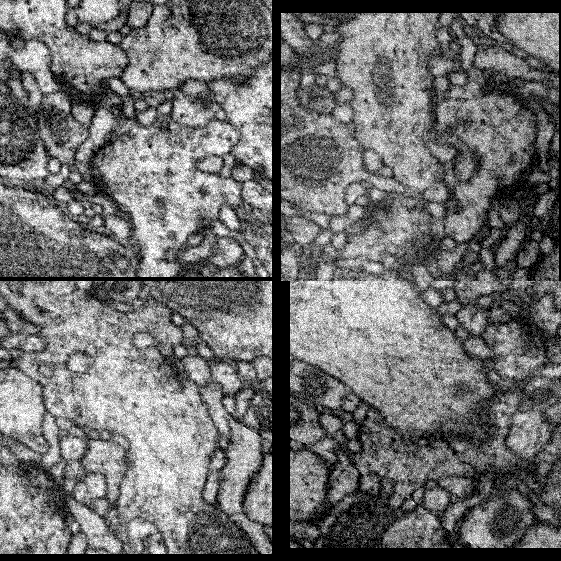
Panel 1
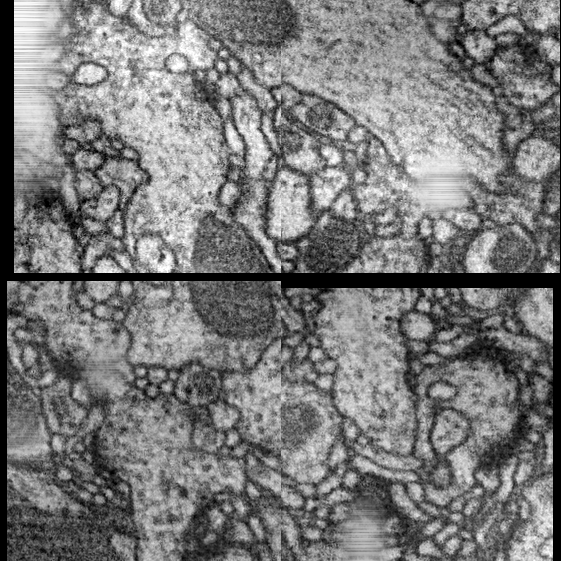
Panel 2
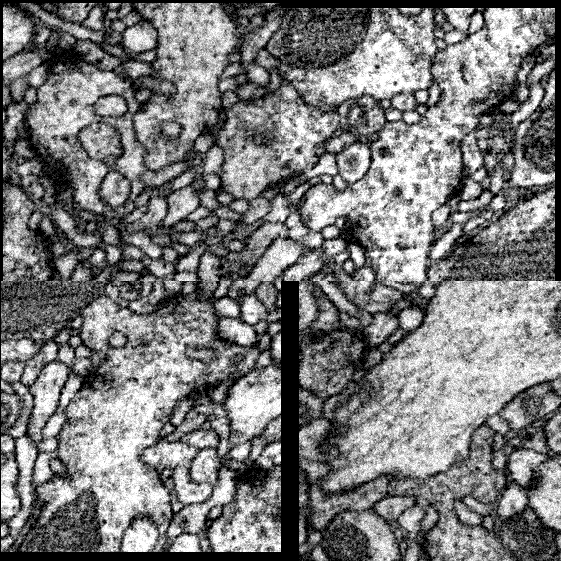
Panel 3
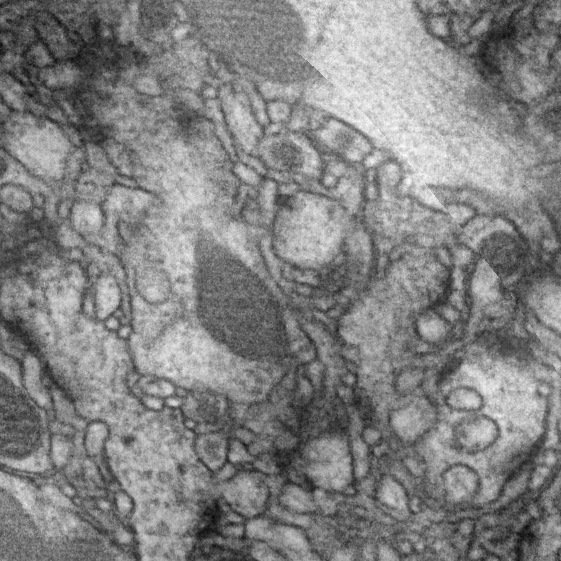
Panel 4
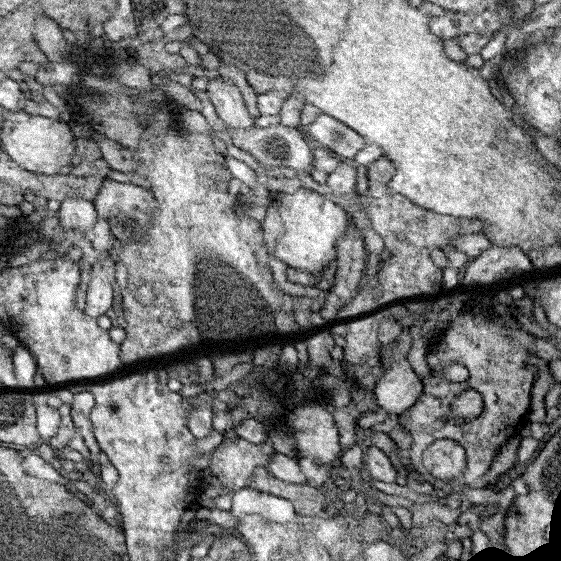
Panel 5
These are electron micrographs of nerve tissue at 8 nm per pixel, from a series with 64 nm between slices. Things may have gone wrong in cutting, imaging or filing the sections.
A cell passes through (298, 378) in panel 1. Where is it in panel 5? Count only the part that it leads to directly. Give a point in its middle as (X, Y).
(346, 142)

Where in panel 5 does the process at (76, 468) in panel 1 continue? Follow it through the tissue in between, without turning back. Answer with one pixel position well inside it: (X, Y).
(75, 215)

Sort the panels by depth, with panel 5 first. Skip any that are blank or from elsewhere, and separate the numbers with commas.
5, 4, 3, 2, 1

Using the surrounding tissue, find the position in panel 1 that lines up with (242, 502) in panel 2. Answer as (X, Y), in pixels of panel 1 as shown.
(240, 225)

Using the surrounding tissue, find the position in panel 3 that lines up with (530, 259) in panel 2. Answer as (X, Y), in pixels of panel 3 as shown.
(327, 547)

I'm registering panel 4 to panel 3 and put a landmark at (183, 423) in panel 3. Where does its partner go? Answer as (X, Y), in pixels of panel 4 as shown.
(108, 166)

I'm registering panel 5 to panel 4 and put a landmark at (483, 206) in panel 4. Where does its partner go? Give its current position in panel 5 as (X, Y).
(497, 237)

